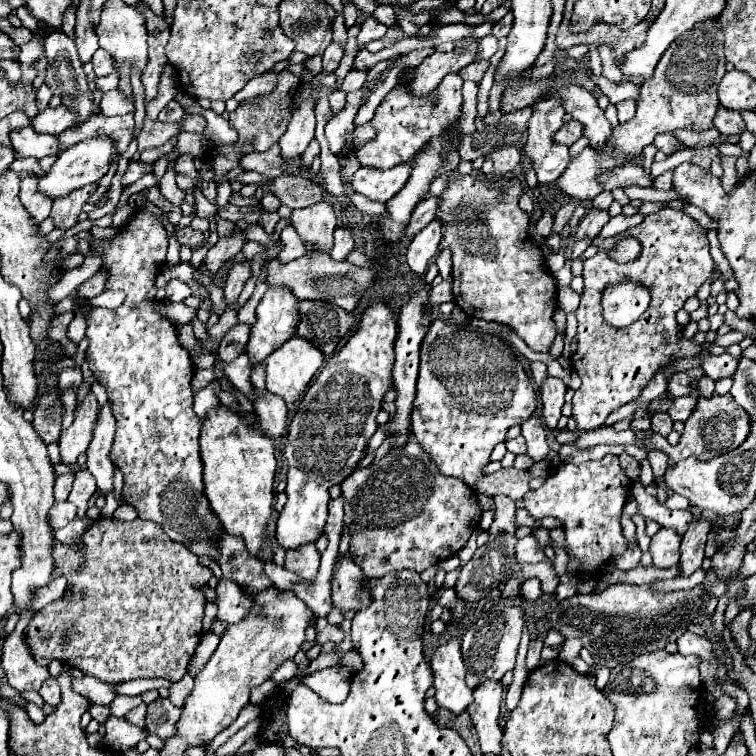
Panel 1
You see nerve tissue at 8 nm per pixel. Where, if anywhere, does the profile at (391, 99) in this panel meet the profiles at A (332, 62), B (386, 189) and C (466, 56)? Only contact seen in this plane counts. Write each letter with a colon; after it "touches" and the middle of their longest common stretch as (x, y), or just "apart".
A: apart
B: touches (389, 168)
C: touches (431, 90)

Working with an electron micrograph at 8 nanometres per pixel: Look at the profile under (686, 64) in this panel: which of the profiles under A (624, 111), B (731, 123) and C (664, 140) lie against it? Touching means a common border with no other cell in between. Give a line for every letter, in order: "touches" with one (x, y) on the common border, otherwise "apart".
A: touches (633, 116)
B: touches (715, 115)
C: touches (661, 132)

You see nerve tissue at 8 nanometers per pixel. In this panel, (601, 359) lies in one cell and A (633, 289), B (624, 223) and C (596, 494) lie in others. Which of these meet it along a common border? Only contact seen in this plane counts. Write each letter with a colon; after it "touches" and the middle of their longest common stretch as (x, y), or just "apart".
A: touches (617, 283)
B: touches (621, 234)
C: apart

